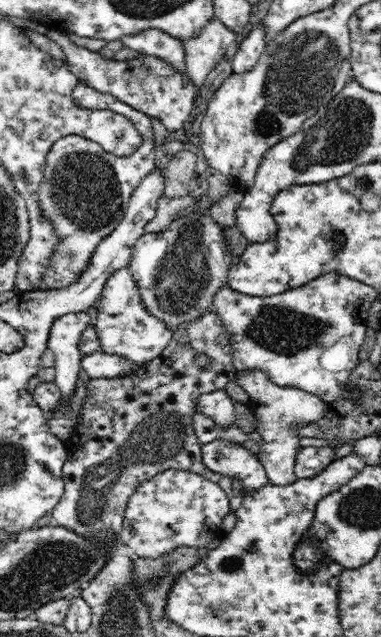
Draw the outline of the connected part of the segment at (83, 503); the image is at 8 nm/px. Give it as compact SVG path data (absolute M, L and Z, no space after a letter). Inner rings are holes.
M210 311L203 313L197 320L182 322L179 324L177 329L174 331L172 341L169 345L167 345L167 347L165 347L165 350L161 353L161 355L157 356L153 359L153 361L147 362L145 365L141 365L137 369L136 373L133 373L127 377L111 379L103 378L96 380L88 379L85 381L87 382L87 386L89 386L89 396L91 396L91 399L83 405L84 415L80 419L80 422L76 425L75 434L71 437L71 439L69 439L69 444L66 448L68 461L64 463L62 471L64 475L64 494L60 497L59 503L57 503L54 510L56 525L63 524L71 528L71 530L80 532L81 536L92 536L92 540L94 535L93 531L97 531L98 529L100 530L101 528L113 528L113 530L119 534L122 523L124 522L125 510L127 510L128 503L131 501L131 495L135 491L137 485L143 483L143 481L147 481L149 478L155 477L155 475L161 473L161 471L165 471L166 469L190 471L191 473L203 476L205 479L208 479L213 483L217 483L217 485L219 485L221 489L224 489L225 493L228 495L231 511L237 507L241 507L241 503L243 503L244 499L241 482L236 479L236 477L229 477L228 475L224 475L224 472L217 472L216 470L213 470L213 468L209 468L207 464L203 462L203 444L199 443L199 439L195 437L193 423L191 423L191 415L195 415L195 413L197 413L197 409L199 409L200 395L208 394L218 388L223 388L233 377L233 358L230 357L230 355L231 346L229 346L229 342L227 342L227 334L222 331L222 320L218 318L218 314L216 312ZM201 354L205 354L209 357L211 365L206 368L199 368L199 366L195 364L195 357Z

